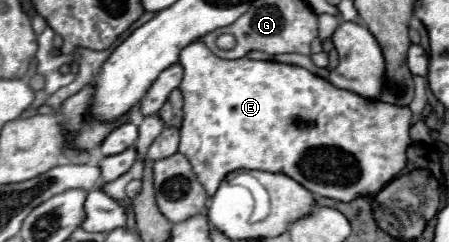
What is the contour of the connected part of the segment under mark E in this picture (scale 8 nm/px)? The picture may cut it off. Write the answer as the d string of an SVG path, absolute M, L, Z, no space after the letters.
M203 42L185 46L179 54L179 64L183 68L179 90L185 98L179 152L191 162L193 172L209 198L233 170L267 170L291 176L317 196L351 202L357 196L375 196L407 164L407 148L411 144L409 106L395 106L357 96L301 66L251 58L223 60Z

